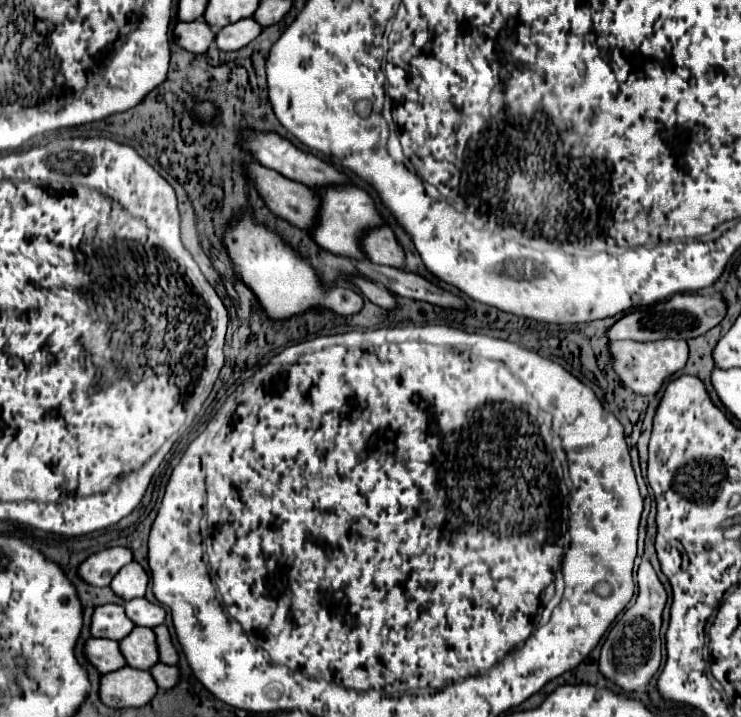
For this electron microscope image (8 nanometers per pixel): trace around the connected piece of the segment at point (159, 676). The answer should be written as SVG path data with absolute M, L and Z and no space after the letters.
M158 662L150 674L154 676L156 684L162 688L162 690L168 690L168 688L174 688L180 680L180 668L178 666L168 666L168 664L162 664Z

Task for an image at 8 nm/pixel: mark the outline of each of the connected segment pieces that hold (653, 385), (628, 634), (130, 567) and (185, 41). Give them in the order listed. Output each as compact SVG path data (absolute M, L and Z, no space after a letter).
M660 340L660 342L610 342L610 354L614 358L614 370L622 382L640 396L656 396L662 384L682 370L688 362L688 344L682 340Z
M644 558L638 568L638 598L632 608L626 610L624 618L612 626L606 642L602 644L602 654L598 660L598 670L606 680L612 680L622 692L636 692L646 688L652 676L660 668L660 624L662 624L662 610L666 604L666 590L658 580L652 564Z
M134 560L130 564L126 564L112 580L112 590L124 598L124 600L130 600L130 598L140 598L144 596L146 592L146 586L148 586L148 574L146 570Z
M206 20L178 22L176 30L174 30L174 36L176 36L178 44L184 50L190 50L194 54L204 54L212 46L212 42L216 38L214 30L206 24Z

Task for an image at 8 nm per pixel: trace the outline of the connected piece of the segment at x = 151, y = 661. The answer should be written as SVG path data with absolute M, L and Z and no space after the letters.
M134 628L134 632L130 632L130 636L120 642L120 648L128 666L132 668L150 670L158 662L156 634L150 628Z

